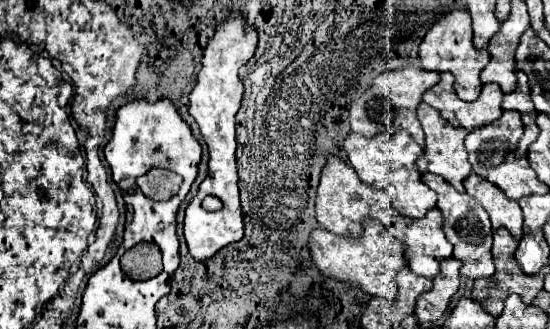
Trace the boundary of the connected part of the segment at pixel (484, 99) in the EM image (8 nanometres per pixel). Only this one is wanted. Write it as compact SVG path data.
M443 72L439 84L429 88L429 92L425 92L423 100L429 106L437 108L441 112L441 116L447 118L453 126L461 126L471 132L473 128L493 122L493 120L497 120L497 116L501 116L503 92L501 92L501 88L497 88L497 84L483 84L481 94L475 102L463 102L453 92L451 74Z

